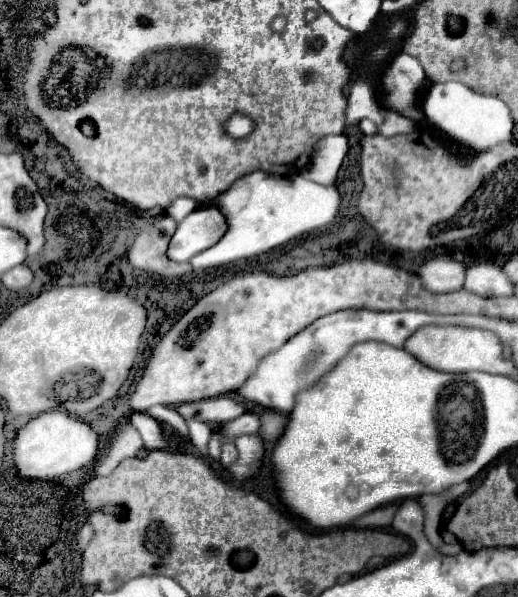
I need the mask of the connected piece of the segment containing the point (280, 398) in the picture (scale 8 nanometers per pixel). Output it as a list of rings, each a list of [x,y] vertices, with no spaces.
[[[346,309],[338,313],[324,315],[316,319],[302,333],[284,343],[278,351],[266,355],[256,373],[238,389],[238,393],[254,403],[260,403],[268,409],[276,409],[282,413],[290,413],[294,407],[294,397],[298,391],[314,385],[328,367],[334,367],[352,345],[362,341],[384,341],[394,347],[402,347],[404,341],[424,325],[462,325],[462,327],[480,327],[490,329],[492,325],[500,325],[500,319],[484,317],[484,315],[430,315],[422,311],[366,311],[366,309]]]

